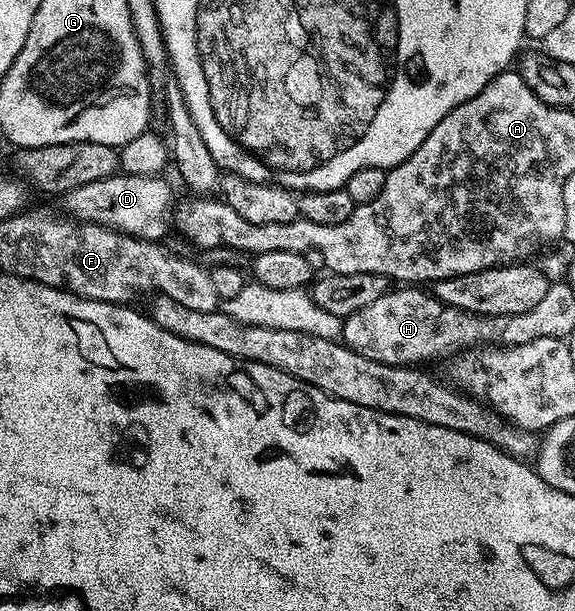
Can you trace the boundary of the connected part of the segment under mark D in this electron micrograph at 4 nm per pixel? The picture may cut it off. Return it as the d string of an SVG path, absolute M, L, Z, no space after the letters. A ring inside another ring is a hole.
M116 173L105 177L101 181L89 181L89 185L81 185L77 189L68 191L62 196L66 214L89 223L102 223L105 227L113 227L116 231L123 231L127 235L136 235L138 239L162 240L163 234L173 227L173 216L177 206L175 191L166 183L166 178L157 175L129 175Z

